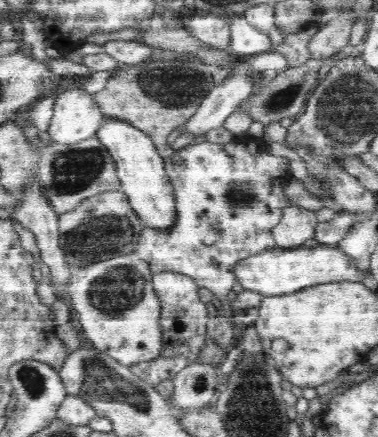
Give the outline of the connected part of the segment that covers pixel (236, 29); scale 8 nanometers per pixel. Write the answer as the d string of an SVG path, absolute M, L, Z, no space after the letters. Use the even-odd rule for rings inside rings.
M242 16L232 18L230 23L230 47L235 55L255 55L273 49L271 39L264 31L259 31Z

